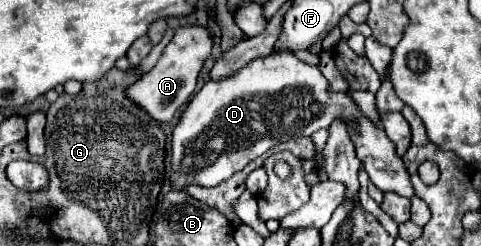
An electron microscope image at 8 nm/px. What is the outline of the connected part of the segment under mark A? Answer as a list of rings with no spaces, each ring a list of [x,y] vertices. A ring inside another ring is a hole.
[[[201,25],[177,27],[171,43],[165,47],[155,67],[127,89],[129,97],[139,107],[143,107],[153,119],[157,119],[161,125],[169,123],[175,111],[183,103],[187,103],[187,99],[193,95],[197,73],[203,67],[203,61],[209,57],[211,47],[213,47],[213,33],[209,27],[201,27]]]

